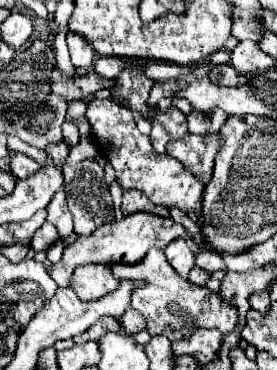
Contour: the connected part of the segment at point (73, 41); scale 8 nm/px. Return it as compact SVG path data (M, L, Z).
M68 33L68 47L70 47L70 57L72 57L72 63L74 67L92 67L94 61L96 61L96 51L92 51L92 45L76 35L76 33Z

